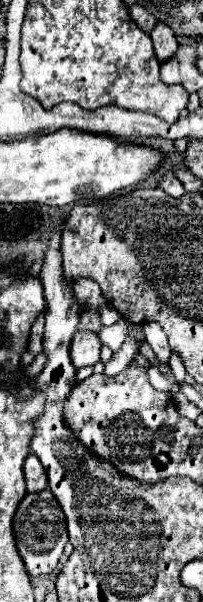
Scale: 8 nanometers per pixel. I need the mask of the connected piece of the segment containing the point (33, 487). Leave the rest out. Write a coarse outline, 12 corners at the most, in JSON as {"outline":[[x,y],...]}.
{"outline":[[31,453],[25,461],[27,491],[47,487],[41,461]]}

